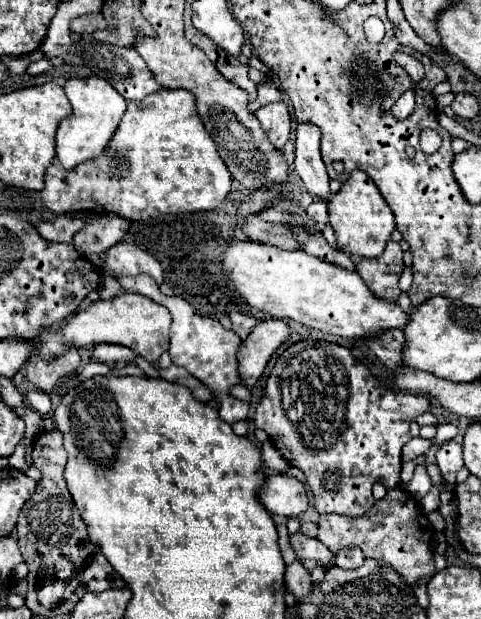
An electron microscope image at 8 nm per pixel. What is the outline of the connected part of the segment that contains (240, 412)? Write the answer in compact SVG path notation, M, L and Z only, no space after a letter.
M139 274L139 276L115 276L115 280L121 284L123 290L127 292L141 292L143 296L163 304L171 316L173 316L173 326L171 326L171 360L177 366L183 366L187 372L191 372L195 378L199 378L212 392L215 392L215 398L219 400L219 416L233 424L239 420L245 420L249 414L249 402L245 400L237 400L233 396L229 396L229 388L235 384L241 383L241 378L237 376L237 350L241 344L241 338L231 332L225 330L217 320L209 318L209 316L195 316L195 310L191 304L187 304L185 300L181 300L179 296L163 296L157 282L147 276L147 274Z

